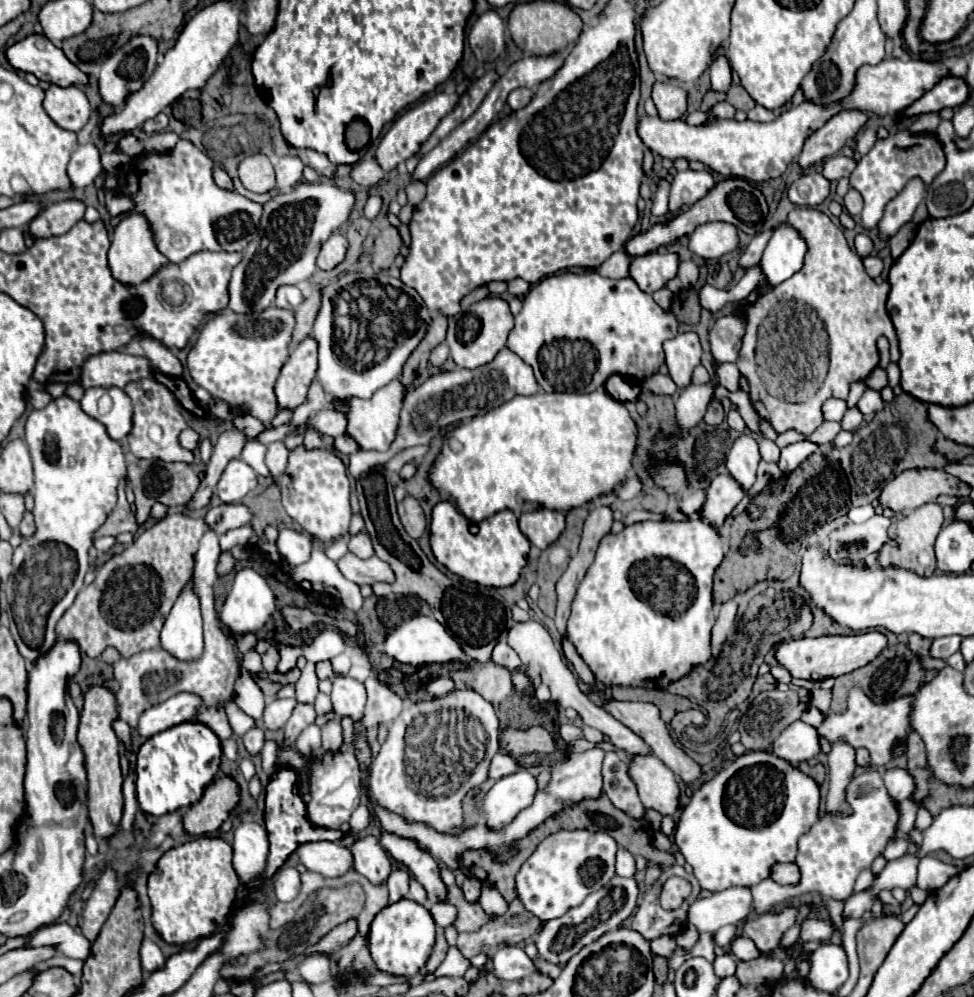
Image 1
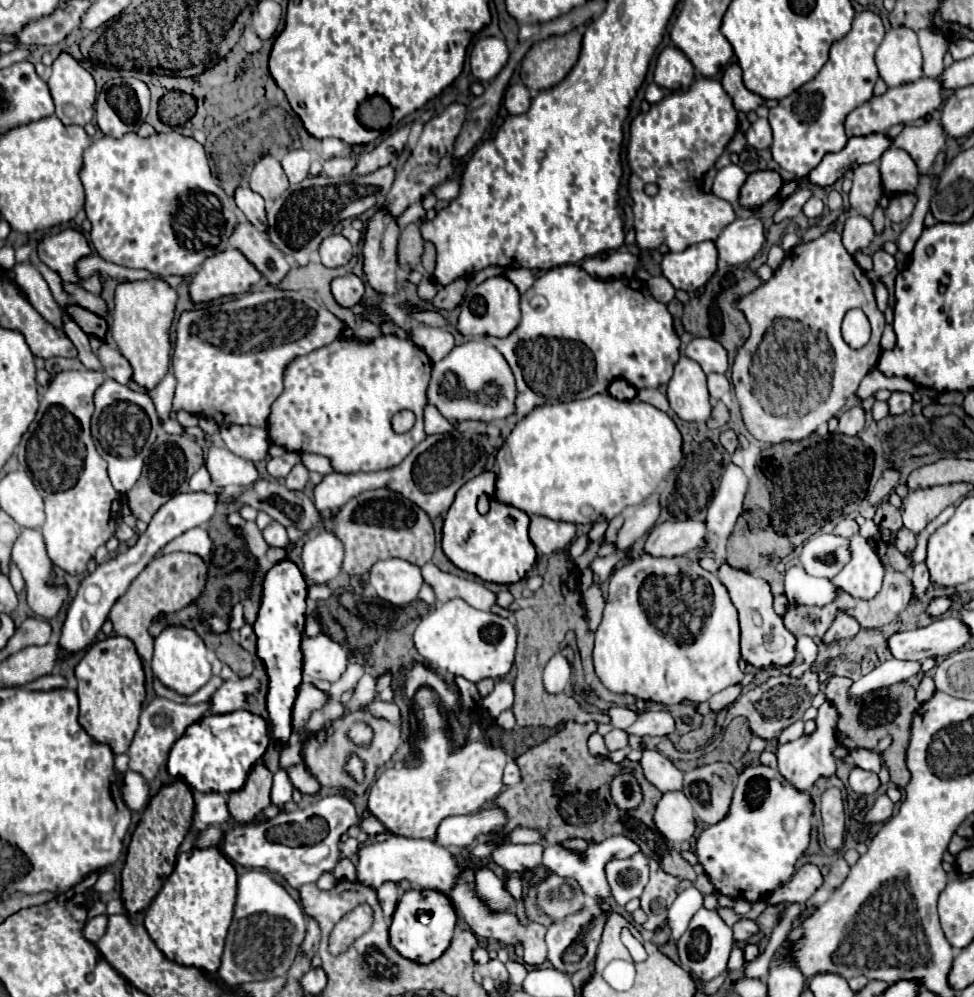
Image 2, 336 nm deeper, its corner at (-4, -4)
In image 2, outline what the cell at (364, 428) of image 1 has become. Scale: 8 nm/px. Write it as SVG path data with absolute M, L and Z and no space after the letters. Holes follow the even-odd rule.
M394 334L380 336L374 342L334 340L332 344L318 348L306 356L292 360L284 372L284 392L272 404L272 414L268 422L270 438L274 444L286 446L292 452L316 452L330 458L336 472L376 472L400 464L412 448L416 448L424 438L424 413L426 388L430 380L432 362L422 348L410 340L402 340ZM400 410L412 410L416 416L414 428L398 434L392 430L392 416Z

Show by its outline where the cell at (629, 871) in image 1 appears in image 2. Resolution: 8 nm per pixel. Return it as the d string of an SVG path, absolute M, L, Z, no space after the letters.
M638 852L624 860L612 860L606 866L606 876L612 888L612 898L624 906L632 898L640 898L648 884L648 858Z

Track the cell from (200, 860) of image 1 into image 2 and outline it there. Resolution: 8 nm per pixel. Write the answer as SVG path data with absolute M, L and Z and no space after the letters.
M192 848L182 852L176 860L176 868L152 900L144 916L144 926L156 946L166 958L184 964L204 968L206 972L218 972L224 938L232 922L232 910L236 902L236 868L216 848Z

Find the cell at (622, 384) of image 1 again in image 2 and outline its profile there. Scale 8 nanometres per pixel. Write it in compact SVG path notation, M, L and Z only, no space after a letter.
M614 380L610 384L610 394L616 400L634 400L636 398L636 388L632 388L632 384L628 384L626 380Z

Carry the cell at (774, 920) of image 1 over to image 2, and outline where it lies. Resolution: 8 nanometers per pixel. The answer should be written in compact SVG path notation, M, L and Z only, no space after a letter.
M738 920L736 924L734 924L734 940L738 940L738 942L746 942L746 940L750 940L754 934L758 934L758 926L756 926L756 922L754 920Z

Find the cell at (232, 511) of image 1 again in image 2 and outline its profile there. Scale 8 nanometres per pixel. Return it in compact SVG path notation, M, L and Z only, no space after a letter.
M198 526L198 528L192 528L188 532L184 532L182 536L172 540L170 544L166 544L166 548L160 554L168 554L168 552L176 552L176 550L192 552L192 554L196 554L200 558L208 558L212 554L212 550L214 550L212 538L208 536L208 528Z

